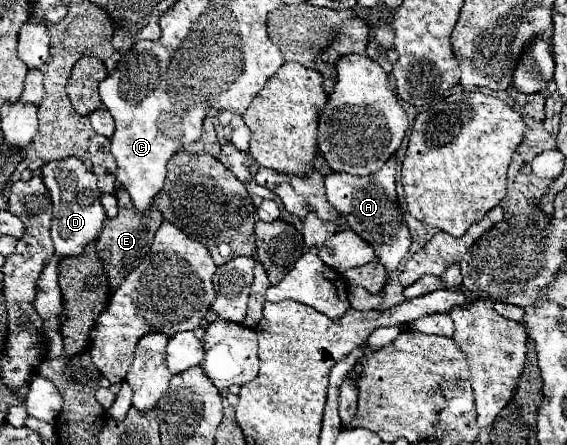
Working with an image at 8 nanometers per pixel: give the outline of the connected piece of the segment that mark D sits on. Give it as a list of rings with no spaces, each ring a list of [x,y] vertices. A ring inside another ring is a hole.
[[[79,157],[49,161],[41,167],[41,179],[51,195],[53,219],[51,219],[51,237],[55,243],[55,255],[59,259],[73,257],[83,253],[85,245],[99,237],[105,221],[105,211],[101,207],[101,191],[97,189],[97,175],[85,167]]]

